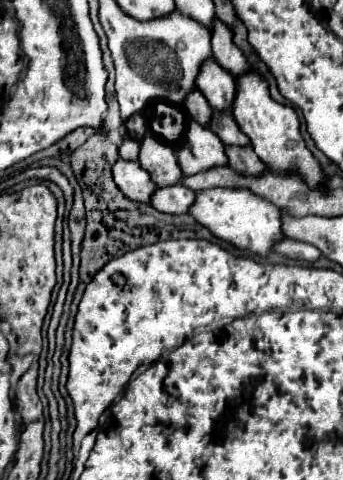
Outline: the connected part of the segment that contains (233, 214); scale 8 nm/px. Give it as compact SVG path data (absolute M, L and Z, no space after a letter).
M208 189L196 195L196 203L190 209L190 215L204 225L214 237L232 243L240 251L250 251L260 257L268 257L274 251L274 245L280 243L286 235L282 231L280 209L272 203L256 197L246 189Z

